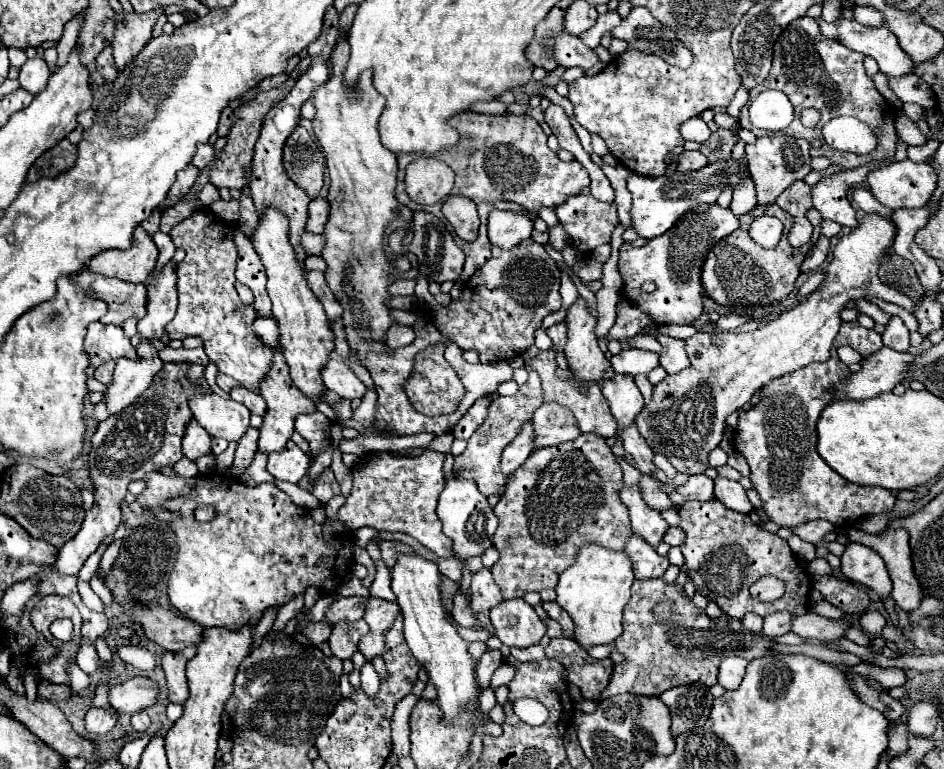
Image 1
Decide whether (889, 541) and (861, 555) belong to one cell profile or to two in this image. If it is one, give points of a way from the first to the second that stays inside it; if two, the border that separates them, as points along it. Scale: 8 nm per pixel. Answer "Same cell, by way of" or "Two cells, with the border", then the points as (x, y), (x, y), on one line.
Two cells, with the border (849, 543), (865, 544), (868, 548), (873, 548), (880, 554), (884, 559), (893, 582), (891, 595)

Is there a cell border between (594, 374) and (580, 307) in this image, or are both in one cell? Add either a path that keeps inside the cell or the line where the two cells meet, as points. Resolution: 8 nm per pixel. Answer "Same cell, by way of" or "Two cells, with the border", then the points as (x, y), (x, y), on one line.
Same cell, by way of (596, 369), (578, 348)

